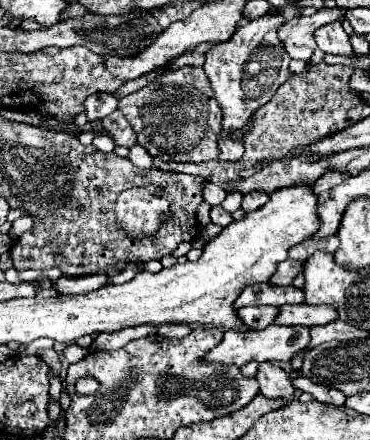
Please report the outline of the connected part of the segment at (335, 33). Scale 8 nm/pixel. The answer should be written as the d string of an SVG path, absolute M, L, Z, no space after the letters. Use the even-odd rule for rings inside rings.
M342 22L326 24L324 28L316 30L316 44L326 54L340 54L340 56L352 56L354 48L350 44L350 36L344 32Z

